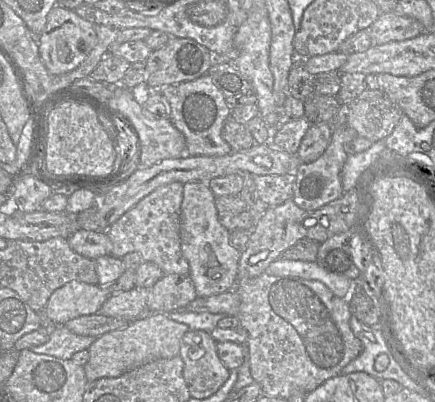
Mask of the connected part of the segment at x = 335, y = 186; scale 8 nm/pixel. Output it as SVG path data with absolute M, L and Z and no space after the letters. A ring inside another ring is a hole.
M348 125L336 126L331 134L330 143L325 152L315 161L301 163L296 171L293 200L297 206L307 212L317 210L324 205L336 200L344 192L341 183L341 170L348 157L345 144L357 136L354 129Z

